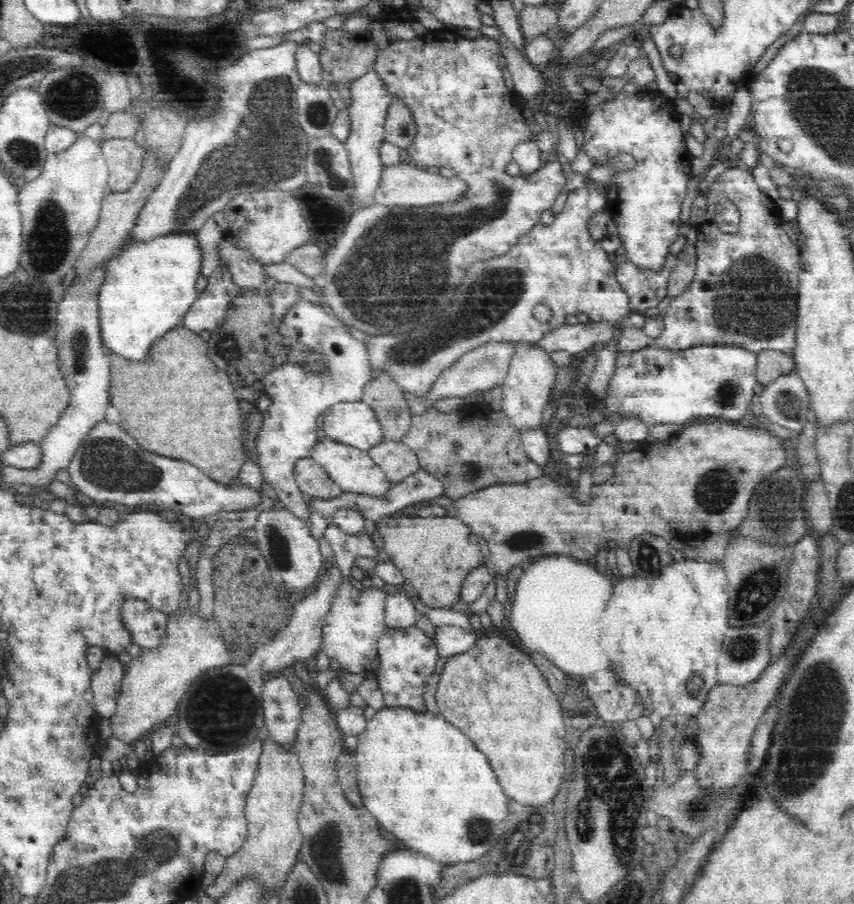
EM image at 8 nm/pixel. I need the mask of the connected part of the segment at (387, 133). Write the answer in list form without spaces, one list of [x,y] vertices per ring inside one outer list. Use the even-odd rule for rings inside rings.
[[[392,101],[387,108],[383,125],[384,138],[405,151],[415,136],[414,121],[410,119],[410,111],[403,108],[402,103]]]

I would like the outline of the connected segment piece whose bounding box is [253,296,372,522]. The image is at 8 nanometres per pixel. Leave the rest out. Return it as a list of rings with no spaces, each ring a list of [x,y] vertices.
[[[301,296],[284,308],[278,316],[277,326],[284,337],[305,344],[308,357],[306,366],[282,364],[260,380],[267,410],[258,424],[253,443],[257,447],[264,481],[274,488],[280,501],[289,504],[307,522],[310,510],[300,496],[302,491],[296,481],[296,464],[311,458],[312,447],[318,442],[317,428],[330,408],[362,399],[363,386],[371,376],[372,366],[367,346],[346,330],[339,317],[334,318],[324,311],[322,305],[313,304]]]

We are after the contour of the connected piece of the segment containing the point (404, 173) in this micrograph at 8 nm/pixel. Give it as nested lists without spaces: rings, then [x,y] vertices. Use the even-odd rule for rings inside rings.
[[[402,156],[394,164],[384,164],[380,172],[380,182],[375,190],[376,203],[384,207],[412,207],[438,204],[444,200],[454,198],[462,190],[462,181],[455,177],[443,177],[439,174],[432,174],[412,163],[408,163]]]

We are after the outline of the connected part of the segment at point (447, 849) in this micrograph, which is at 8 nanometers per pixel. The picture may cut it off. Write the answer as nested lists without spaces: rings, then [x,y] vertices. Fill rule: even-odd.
[[[385,705],[384,708],[380,708],[380,710],[374,712],[371,720],[365,722],[364,730],[357,734],[357,739],[357,747],[352,754],[357,764],[357,777],[363,804],[373,814],[375,819],[378,820],[378,823],[384,826],[386,831],[392,832],[398,839],[404,841],[411,850],[415,850],[432,861],[442,863],[443,865],[469,863],[470,861],[480,859],[490,851],[490,848],[494,848],[498,842],[498,838],[500,838],[504,832],[504,828],[506,828],[506,820],[509,813],[508,806],[506,806],[508,797],[503,788],[500,788],[498,778],[496,778],[494,770],[490,768],[488,758],[484,756],[484,752],[480,752],[474,746],[474,742],[458,726],[450,724],[446,718],[440,716],[440,713],[426,712],[426,710],[408,707],[388,707]]]

